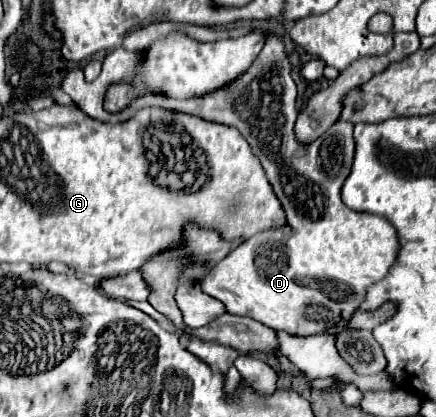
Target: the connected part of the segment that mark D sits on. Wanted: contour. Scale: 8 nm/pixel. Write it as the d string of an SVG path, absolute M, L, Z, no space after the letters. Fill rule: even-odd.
M267 32L267 34L265 34L265 48L261 50L261 54L259 54L259 58L253 62L253 66L251 66L239 80L235 80L235 82L229 84L227 88L221 88L219 92L213 92L213 94L207 94L207 96L195 98L195 100L167 100L167 96L147 94L145 98L139 98L139 100L137 100L135 104L131 104L131 106L145 108L145 106L151 106L151 102L159 102L159 108L163 108L163 110L183 112L183 114L195 114L195 116L199 116L199 118L203 118L203 120L209 120L209 122L217 122L217 124L225 124L225 126L235 126L235 128L243 134L243 138L249 142L249 146L251 146L251 150L255 152L255 156L259 156L261 166L265 168L267 180L269 180L269 184L273 186L273 190L275 190L277 198L281 200L283 210L285 210L285 214L287 214L287 228L279 228L279 232L263 232L263 234L259 234L259 236L253 236L253 240L247 240L247 242L243 242L241 246L237 246L235 250L231 250L231 252L205 276L205 280L201 280L203 292L209 294L209 296L213 296L213 298L217 298L217 300L221 300L221 302L225 304L225 310L227 310L229 314L235 314L235 316L249 316L249 318L257 320L257 322L261 322L261 324L265 324L265 326L269 326L269 328L273 328L273 330L283 330L283 332L293 334L293 336L311 336L311 334L317 334L317 332L321 332L321 322L325 322L325 324L329 324L329 326L325 326L325 332L337 336L335 346L337 346L341 358L343 358L357 374L379 374L379 372L383 372L385 366L387 366L387 360L385 360L383 350L379 348L377 340L373 338L373 334L371 334L371 332L359 332L359 330L347 328L347 322L349 322L351 316L357 312L359 304L365 302L367 288L373 286L375 282L383 280L383 278L387 276L389 268L393 266L393 262L395 262L395 258L397 258L397 254L399 254L397 230L393 228L393 224L391 224L387 218L381 218L381 216L375 216L375 214L359 214L359 212L353 212L351 208L347 208L347 206L341 202L341 186L343 186L345 178L347 178L349 172L351 172L351 164L353 164L353 156L355 156L355 140L353 140L353 124L351 124L351 122L343 122L343 120L335 122L325 134L321 134L321 136L319 136L315 142L311 142L311 144L303 144L303 142L299 142L299 140L293 138L293 126L295 126L295 120L297 120L297 114L299 114L299 110L297 110L297 86L295 86L295 82L293 82L293 78L291 78L291 62L289 62L289 56L287 56L287 52L285 52L285 42L283 42L283 38L277 36L277 34L273 34L273 32Z

